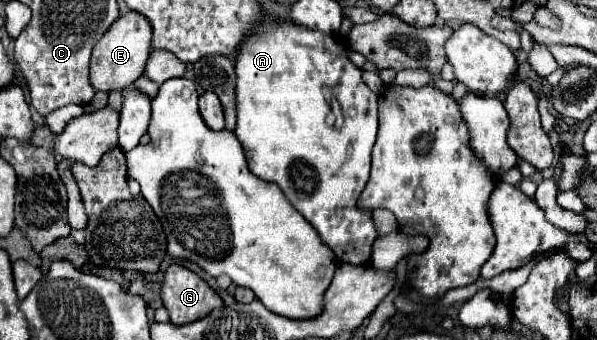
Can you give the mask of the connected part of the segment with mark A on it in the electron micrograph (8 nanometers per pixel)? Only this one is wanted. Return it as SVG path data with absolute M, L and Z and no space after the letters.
M266 17L260 23L260 33L252 33L250 39L244 41L242 51L238 55L236 61L236 105L238 105L238 123L236 123L236 137L244 147L246 153L246 161L250 171L262 179L262 181L270 181L276 183L282 193L286 195L286 199L292 203L292 207L304 215L314 229L318 229L322 241L336 253L336 259L340 263L350 263L350 265L366 265L372 257L372 243L376 241L378 233L374 229L374 221L372 221L372 211L368 209L358 209L358 197L364 191L368 177L370 177L370 163L372 163L372 147L376 141L376 131L378 131L378 95L374 91L370 91L366 87L366 83L362 81L362 71L348 59L348 51L346 51L346 41L338 41L334 35L324 35L318 31L310 31L310 29L302 29L290 23L274 23L270 17Z

